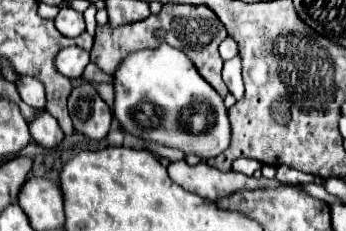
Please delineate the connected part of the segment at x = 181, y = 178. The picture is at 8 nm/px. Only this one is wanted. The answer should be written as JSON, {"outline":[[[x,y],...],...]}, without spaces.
{"outline":[[[186,161],[170,163],[168,175],[180,187],[194,191],[194,193],[198,193],[206,199],[212,199],[212,201],[218,201],[218,199],[222,199],[238,189],[275,188],[282,185],[275,178],[254,179],[254,177],[246,177],[242,173],[236,173],[236,171],[222,173],[204,161],[194,165],[194,167],[190,167]]]}

